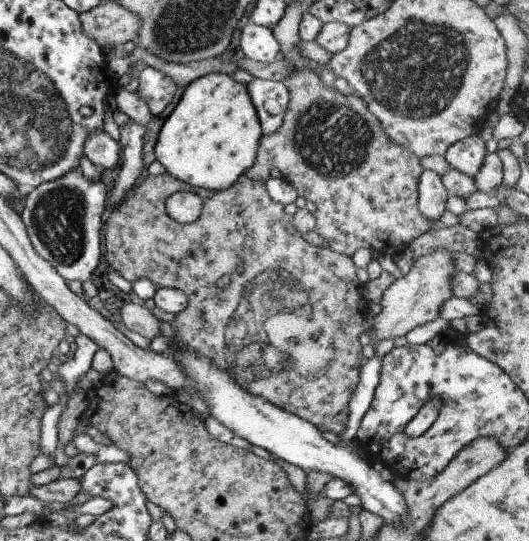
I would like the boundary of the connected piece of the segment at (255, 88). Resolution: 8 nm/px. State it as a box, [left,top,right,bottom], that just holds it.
[245,79,288,136]

